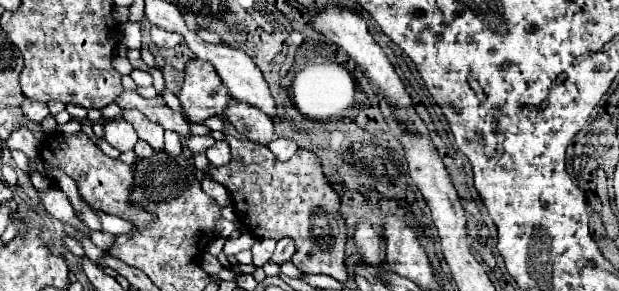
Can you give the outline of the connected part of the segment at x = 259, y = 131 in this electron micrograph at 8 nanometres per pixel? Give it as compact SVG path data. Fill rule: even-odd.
M234 100L234 104L230 104L230 108L226 110L226 118L240 134L256 144L266 146L270 140L274 140L272 118L246 102Z

